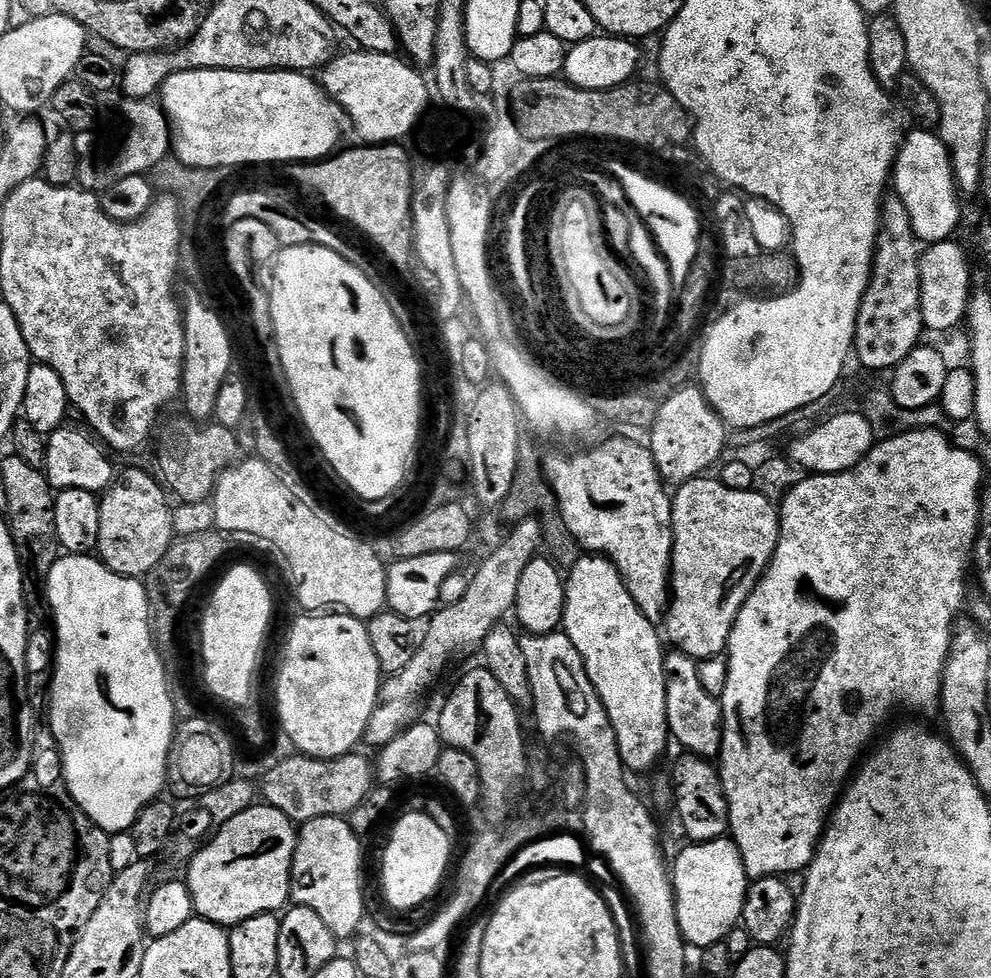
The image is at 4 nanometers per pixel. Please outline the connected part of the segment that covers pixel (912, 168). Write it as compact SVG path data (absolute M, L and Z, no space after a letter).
M912 130L903 137L900 150L896 154L896 163L890 177L894 185L894 195L902 198L902 206L906 206L906 214L910 214L910 226L914 226L914 234L921 245L937 244L943 240L951 240L957 234L956 227L960 224L961 193L957 189L951 155L940 137L932 130Z

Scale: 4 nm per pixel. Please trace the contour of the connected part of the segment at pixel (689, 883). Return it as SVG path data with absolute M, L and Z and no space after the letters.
M731 838L711 840L705 844L692 842L687 846L689 848L677 854L670 875L676 894L678 926L693 949L703 950L720 941L727 941L733 928L741 923L750 881L742 854Z

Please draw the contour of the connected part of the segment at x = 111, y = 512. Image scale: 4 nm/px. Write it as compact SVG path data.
M132 468L121 476L119 473L112 487L99 497L98 556L107 568L119 576L147 577L148 572L162 562L166 550L174 543L172 508L168 505L170 496L161 481L153 476L140 468Z

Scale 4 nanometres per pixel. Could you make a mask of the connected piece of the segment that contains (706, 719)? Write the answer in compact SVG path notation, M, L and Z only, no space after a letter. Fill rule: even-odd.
M669 651L664 658L664 677L666 678L666 722L668 735L684 747L690 756L700 756L703 760L715 761L720 754L724 715L720 701L702 687L698 679L698 663L685 652Z

